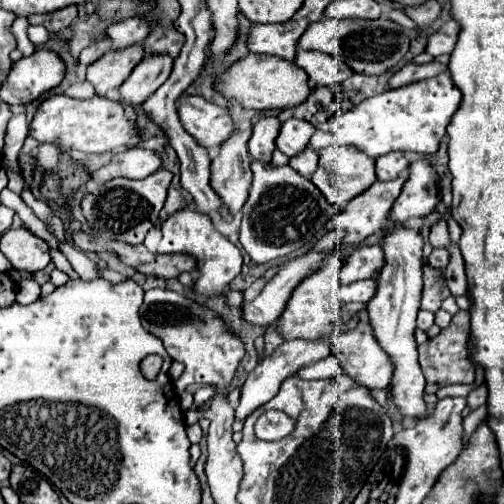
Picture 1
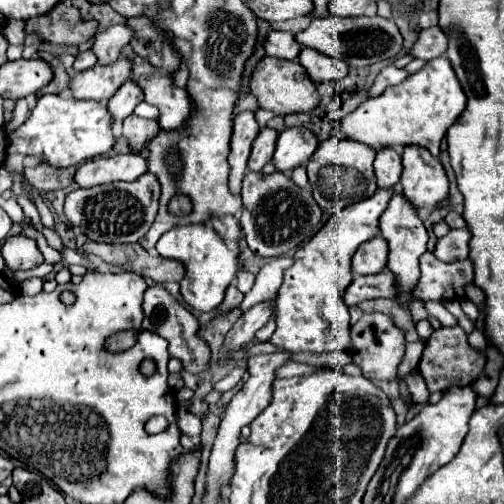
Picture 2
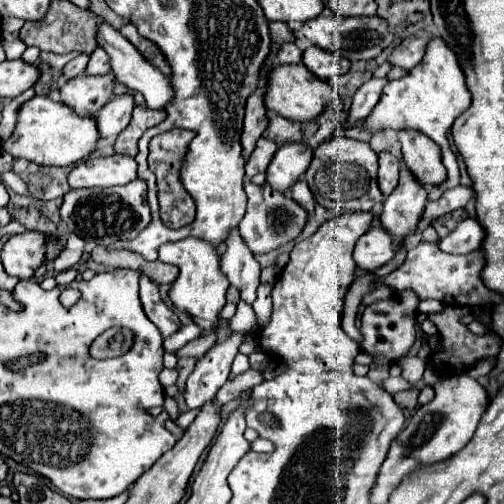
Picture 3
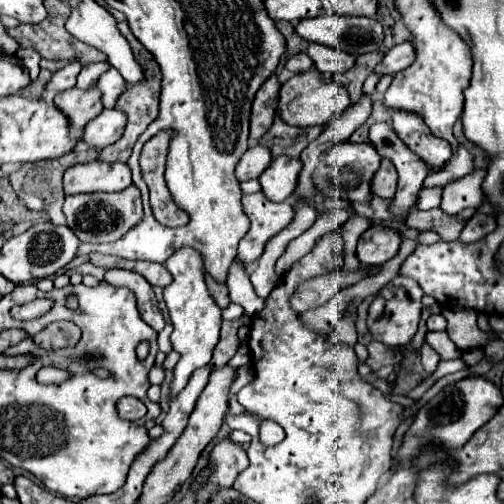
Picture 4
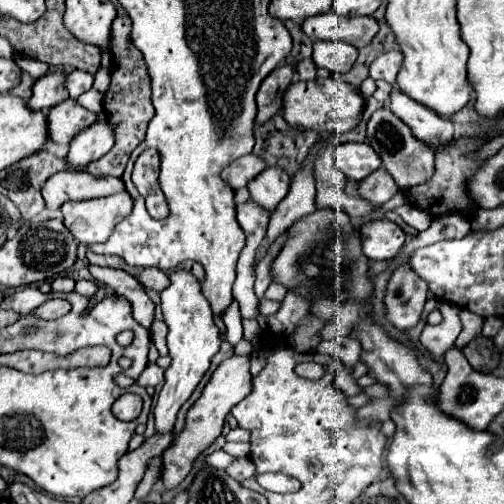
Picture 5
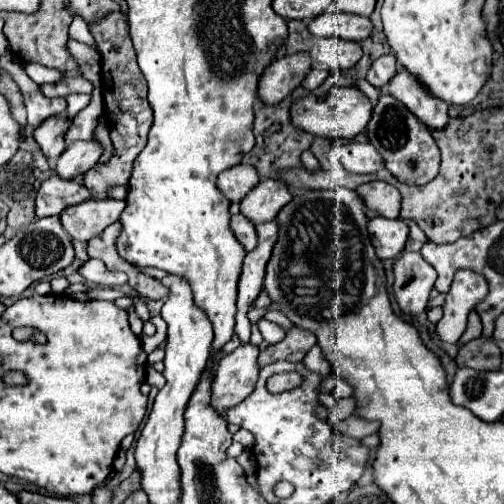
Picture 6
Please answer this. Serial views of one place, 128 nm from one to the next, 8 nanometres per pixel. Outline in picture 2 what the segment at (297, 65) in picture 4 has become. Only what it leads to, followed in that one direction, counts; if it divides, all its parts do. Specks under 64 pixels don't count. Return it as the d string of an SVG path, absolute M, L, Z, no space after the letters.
M272 30L266 38L266 54L268 56L276 56L276 58L284 58L284 60L296 60L300 50L302 48L296 42L292 32Z

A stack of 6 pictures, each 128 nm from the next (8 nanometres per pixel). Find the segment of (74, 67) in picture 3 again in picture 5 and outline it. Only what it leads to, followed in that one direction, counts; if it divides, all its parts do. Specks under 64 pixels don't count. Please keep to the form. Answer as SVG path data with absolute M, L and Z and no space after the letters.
M62 72L46 74L44 78L36 80L32 86L32 96L28 100L28 108L36 112L48 112L56 104L68 100L68 92L64 88L64 76Z

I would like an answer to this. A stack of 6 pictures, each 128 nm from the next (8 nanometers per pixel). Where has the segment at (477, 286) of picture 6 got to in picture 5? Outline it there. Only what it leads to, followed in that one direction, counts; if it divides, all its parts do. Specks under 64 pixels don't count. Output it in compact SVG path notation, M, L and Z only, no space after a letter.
M442 302L440 312L442 312L442 322L436 326L426 326L420 336L422 344L436 356L442 356L446 350L450 350L462 330L460 308L456 304Z

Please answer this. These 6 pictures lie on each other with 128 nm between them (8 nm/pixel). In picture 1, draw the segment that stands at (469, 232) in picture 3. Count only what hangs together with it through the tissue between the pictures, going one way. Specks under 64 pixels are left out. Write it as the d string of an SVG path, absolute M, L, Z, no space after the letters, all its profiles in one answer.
M434 248L428 258L428 264L432 268L446 268L448 262L450 262L450 252L446 248Z

